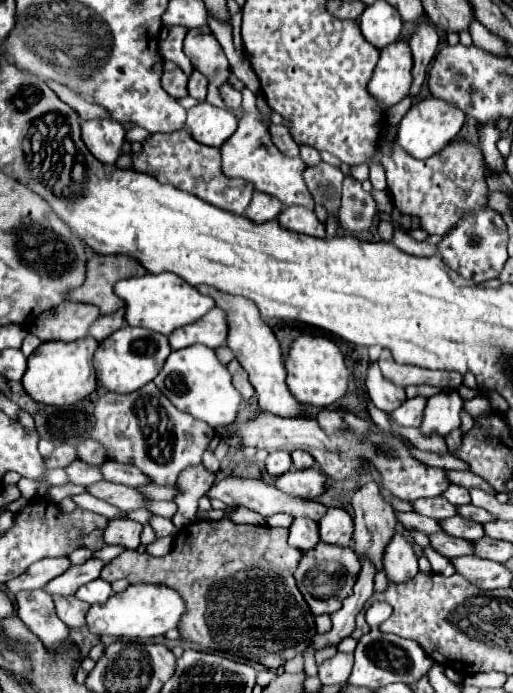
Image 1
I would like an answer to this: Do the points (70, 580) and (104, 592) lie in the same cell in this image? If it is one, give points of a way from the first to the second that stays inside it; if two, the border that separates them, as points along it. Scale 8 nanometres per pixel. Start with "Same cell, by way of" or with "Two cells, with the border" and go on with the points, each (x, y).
Two cells, with the border (75, 596), (75, 593), (77, 593), (77, 591), (83, 585), (86, 585), (87, 583), (90, 583), (91, 581), (100, 578)

